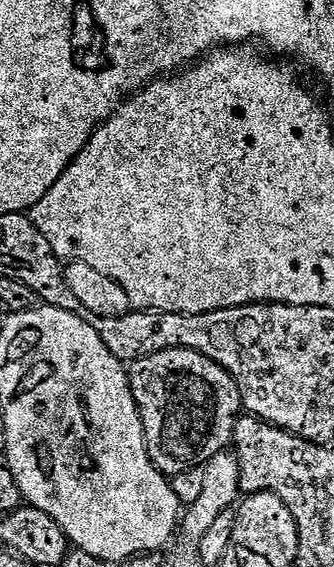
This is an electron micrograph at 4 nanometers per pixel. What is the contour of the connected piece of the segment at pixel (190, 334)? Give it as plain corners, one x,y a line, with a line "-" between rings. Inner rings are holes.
132,310
121,319
109,319
98,324
97,330
103,336
103,344
124,365
135,363
150,355
156,355
169,349
189,349
206,354
207,322
205,315
174,315
158,311

